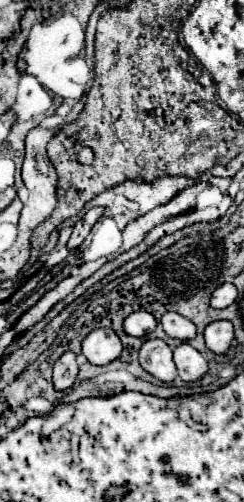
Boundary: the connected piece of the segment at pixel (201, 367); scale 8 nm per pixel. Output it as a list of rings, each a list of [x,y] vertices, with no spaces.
[[[182,343],[174,349],[174,363],[178,367],[178,375],[186,383],[194,383],[208,373],[208,361],[202,353],[198,353],[188,343]]]

